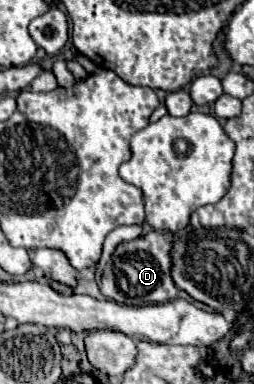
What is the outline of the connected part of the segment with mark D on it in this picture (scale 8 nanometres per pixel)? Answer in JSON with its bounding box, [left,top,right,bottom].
[100,232,178,306]

